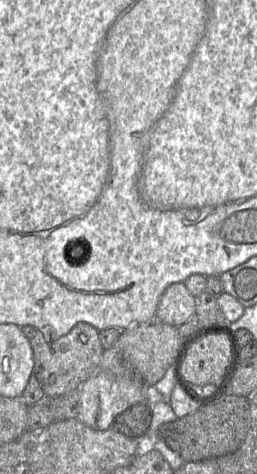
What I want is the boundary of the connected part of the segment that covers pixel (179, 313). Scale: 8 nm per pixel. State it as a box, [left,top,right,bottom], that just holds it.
[156,282,196,327]

